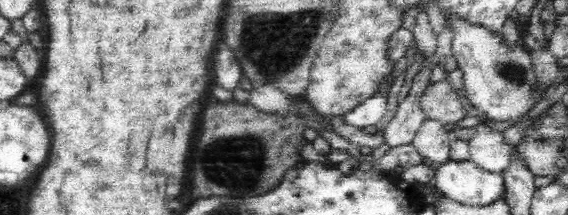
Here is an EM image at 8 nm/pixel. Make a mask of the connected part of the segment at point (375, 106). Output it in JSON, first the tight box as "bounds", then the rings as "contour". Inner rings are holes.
{"bounds":[341,83,390,129],"contour":[[[390,83],[386,87],[382,87],[382,91],[372,95],[371,99],[358,105],[350,113],[346,113],[341,119],[344,119],[348,125],[354,125],[360,129],[376,125],[387,113],[388,91],[390,91]]]}

